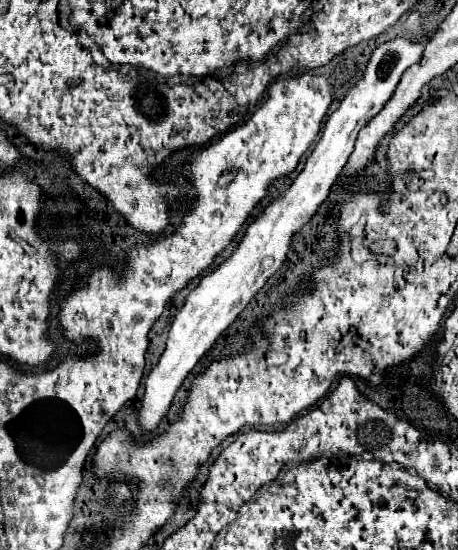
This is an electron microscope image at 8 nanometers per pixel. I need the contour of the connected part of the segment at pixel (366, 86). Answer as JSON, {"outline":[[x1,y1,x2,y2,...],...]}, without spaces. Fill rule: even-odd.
{"outline":[[422,35,420,39,396,37,392,41,378,45,372,51,372,57,364,69,362,79,350,87,346,97,340,101,340,107,328,117,316,149,308,157,304,171,296,177,296,181,286,191,286,195,272,201,272,205,268,205,248,225,238,249,216,271,204,275,200,285,190,291,184,307,174,317,174,323,170,327,168,347,164,349,158,365,146,377,148,391,144,393,142,411,140,411,142,431,154,431,158,427,158,423,164,419,172,403,172,397,176,395,178,387,182,385,186,375,192,371,192,367,214,345,218,335,226,331,228,325,246,309,250,299,258,293,260,287,264,287,268,277,272,277,280,269,280,265,286,259,292,235,298,233,302,225,308,223,310,217,316,213,320,203,326,201,330,187,334,185,344,165,348,163,348,157,354,149,360,129,382,111,382,107,394,95,394,89,402,73,410,65,422,59,422,53,428,41,430,41,430,35]]}

